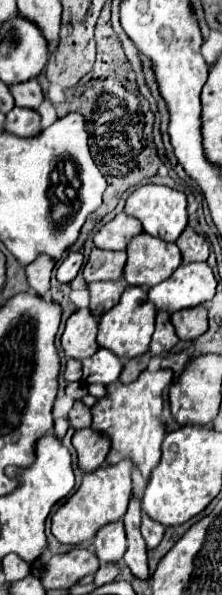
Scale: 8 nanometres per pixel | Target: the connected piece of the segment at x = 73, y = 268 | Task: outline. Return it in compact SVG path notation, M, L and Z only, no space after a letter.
M79 251L69 253L69 255L65 257L65 261L63 261L63 263L59 265L59 269L57 269L57 279L59 279L61 283L73 281L75 275L79 273L81 265L83 265L83 255L81 255Z

